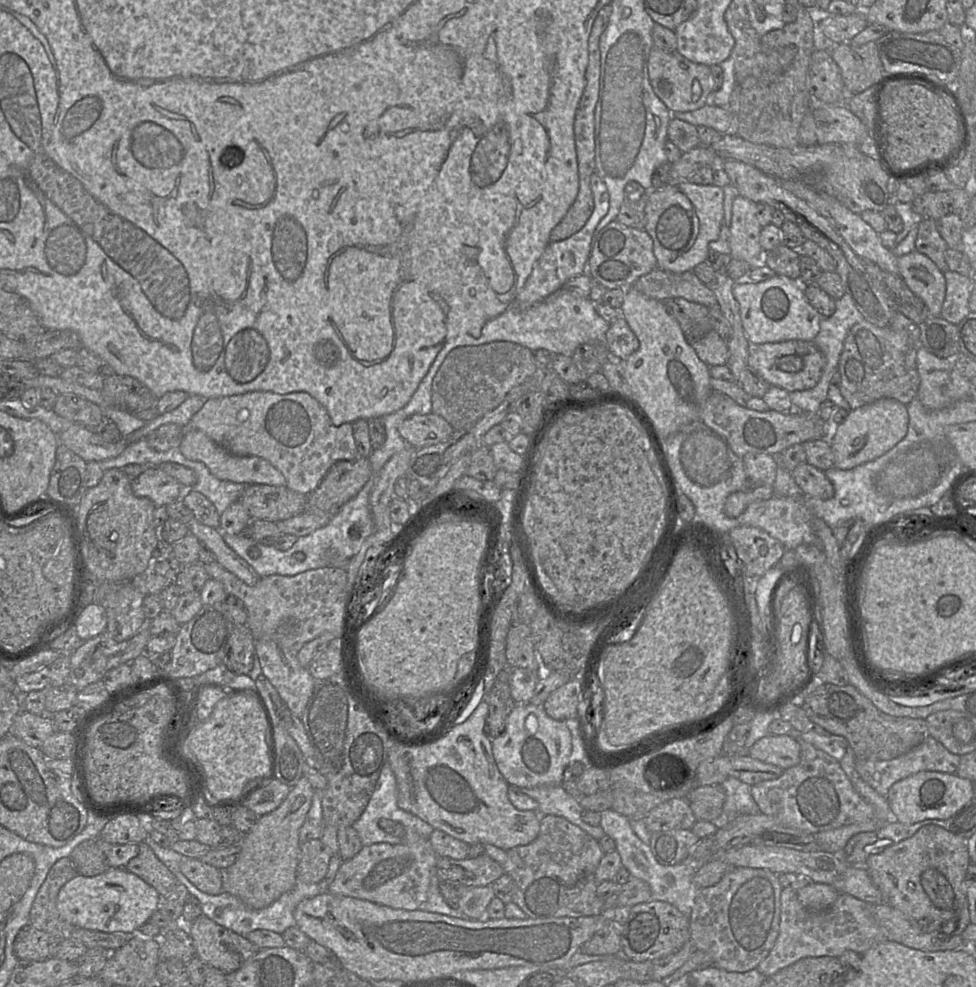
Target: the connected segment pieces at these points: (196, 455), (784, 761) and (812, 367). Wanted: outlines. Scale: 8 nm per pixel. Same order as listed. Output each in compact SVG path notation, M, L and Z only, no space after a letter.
M193 430L184 435L178 448L185 458L203 463L210 473L219 480L244 484L287 485L282 472L269 461L258 456L233 455L213 442L200 430Z
M795 733L793 735L767 735L752 745L748 756L786 770L799 763L800 745Z
M786 340L753 346L747 362L771 386L790 393L813 388L821 378L825 358L814 341Z

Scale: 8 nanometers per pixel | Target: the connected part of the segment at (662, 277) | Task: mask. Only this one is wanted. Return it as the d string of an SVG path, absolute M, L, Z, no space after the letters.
M656 267L638 278L633 287L645 296L659 301L681 297L708 308L718 305L711 287L702 283L692 271L673 273Z

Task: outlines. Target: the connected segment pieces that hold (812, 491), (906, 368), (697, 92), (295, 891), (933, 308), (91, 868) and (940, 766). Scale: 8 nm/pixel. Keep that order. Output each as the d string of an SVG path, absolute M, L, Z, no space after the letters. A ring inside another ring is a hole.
M806 463L798 465L791 471L798 489L806 495L822 500L834 495L834 487L825 472Z
M896 311L885 327L878 327L865 319L855 324L844 340L838 362L840 392L850 409L881 398L895 399L905 405L911 402L920 383L916 363L920 347L919 325L900 312Z
M652 47L648 57L648 76L653 92L670 112L690 112L707 104L711 93L710 67L692 62L678 51L664 52Z
M170 866L168 868L175 875L178 882L187 888L189 894L195 896L199 900L202 913L205 916L224 928L231 930L243 937L246 937L254 930L270 930L281 935L287 928L296 926L294 910L302 900L325 893L324 889L321 889L320 883L307 884L301 882L298 877L296 877L296 883L292 890L281 895L268 907L259 910L253 910L246 907L239 898L227 892L222 892L219 895L209 895L200 891L185 877L185 875L180 871L179 866ZM218 907L223 908L222 913L219 916L216 915L216 909Z
M914 250L897 257L899 276L922 300L927 316L940 316L946 292L944 273L924 254Z
M97 840L83 841L74 848L69 858L76 872L85 877L99 875L109 868Z
M928 736L922 743L890 760L856 759L855 769L861 779L883 797L887 797L889 788L897 781L919 771L936 771L955 774L960 763L960 756L948 751L939 741Z

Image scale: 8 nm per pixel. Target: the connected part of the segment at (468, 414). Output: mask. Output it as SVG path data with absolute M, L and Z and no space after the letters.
M494 341L479 346L462 346L452 350L432 381L432 413L443 417L454 430L471 428L486 413L495 409L507 393L537 373L530 349L508 341Z

